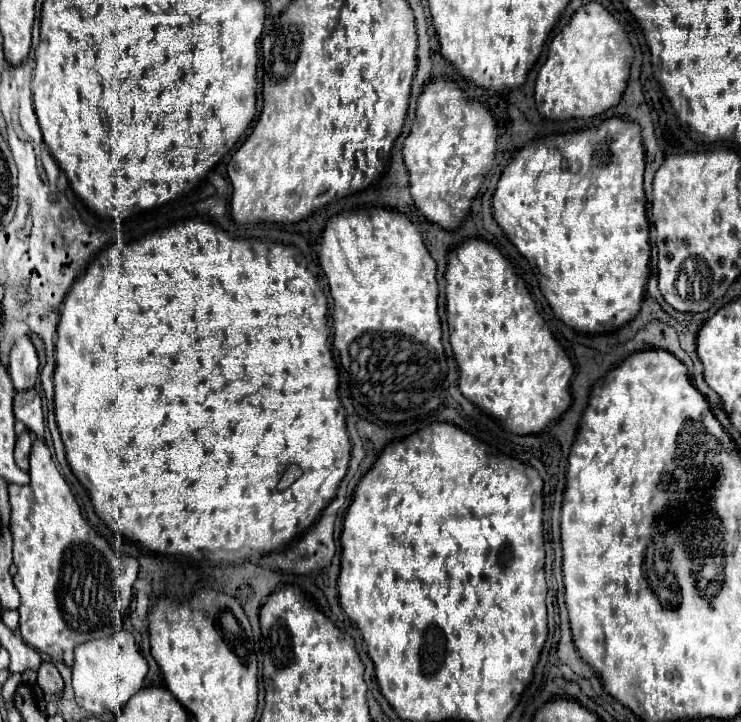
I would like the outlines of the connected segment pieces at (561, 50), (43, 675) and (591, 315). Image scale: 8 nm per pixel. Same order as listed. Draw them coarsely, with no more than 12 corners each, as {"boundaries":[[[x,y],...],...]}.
{"boundaries":[[[596,2],[550,42],[536,80],[548,120],[620,104],[634,48]],[[54,664],[38,668],[38,684],[60,698],[64,680]],[[640,126],[526,144],[494,220],[556,318],[640,310]]]}

